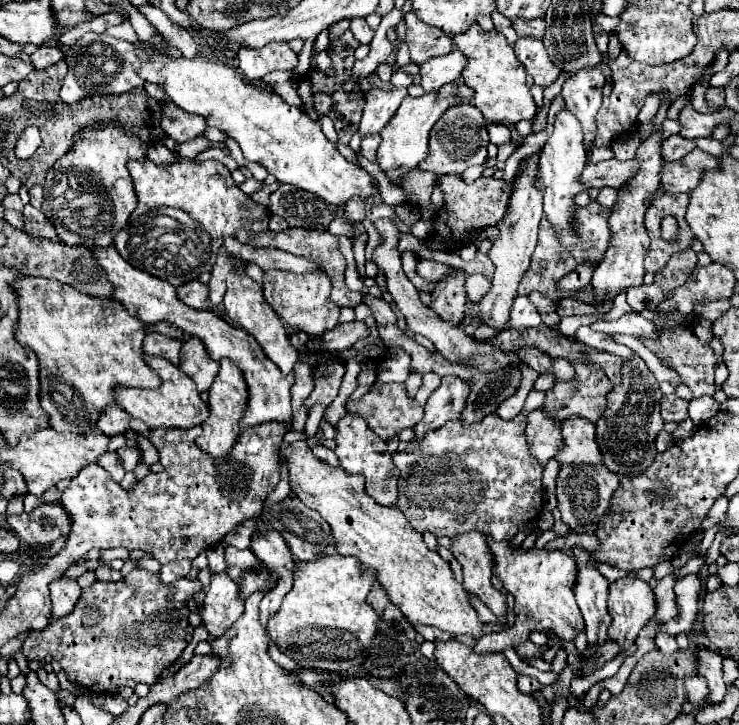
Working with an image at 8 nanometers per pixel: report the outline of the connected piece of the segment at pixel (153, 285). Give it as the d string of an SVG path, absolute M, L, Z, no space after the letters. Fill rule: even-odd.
M110 244L108 248L98 248L92 246L88 248L92 258L96 260L96 264L106 272L108 282L114 286L112 290L112 298L118 300L130 314L140 314L140 320L146 324L156 324L156 322L170 322L172 326L180 328L184 334L196 336L202 340L202 344L206 346L206 352L212 360L220 360L220 358L230 358L244 374L244 380L248 384L248 408L246 414L242 416L240 428L246 426L254 426L254 424L262 424L262 422L290 422L292 418L292 408L290 408L290 388L294 384L294 374L284 376L280 372L280 368L270 362L266 358L266 354L260 350L258 342L244 332L242 328L234 328L230 326L226 320L222 320L220 316L216 316L210 310L194 310L190 306L186 306L184 302L180 302L176 298L176 288L152 274L140 272L134 266L130 266L114 248L114 244Z

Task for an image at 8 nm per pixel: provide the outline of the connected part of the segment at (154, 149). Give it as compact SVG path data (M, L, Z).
M150 144L148 146L148 156L150 156L150 160L154 160L154 162L158 162L158 164L170 164L170 162L174 162L176 158L178 158L178 154L174 154L172 150L168 150L164 144Z

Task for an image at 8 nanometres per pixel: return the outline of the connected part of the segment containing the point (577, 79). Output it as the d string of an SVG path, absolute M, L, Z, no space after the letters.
M582 68L582 70L574 72L562 88L566 108L582 122L586 150L592 148L592 140L594 140L594 132L596 132L594 116L602 104L604 82L606 82L606 78L598 68Z

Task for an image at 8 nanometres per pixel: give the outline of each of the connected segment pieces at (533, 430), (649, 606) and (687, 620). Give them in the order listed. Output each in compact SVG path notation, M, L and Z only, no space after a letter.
M542 408L528 412L526 422L526 438L530 452L538 458L540 464L546 464L550 458L556 456L558 448L562 446L560 424L554 422L554 418L546 418L546 414L542 414Z
M628 574L610 584L608 612L614 618L608 636L626 650L634 644L638 632L656 614L656 598L648 582L640 580L636 574Z
M688 574L676 582L674 592L676 592L676 604L678 604L678 616L664 624L666 634L676 636L680 632L690 632L696 612L698 612L700 588L702 584L700 584L698 574Z

